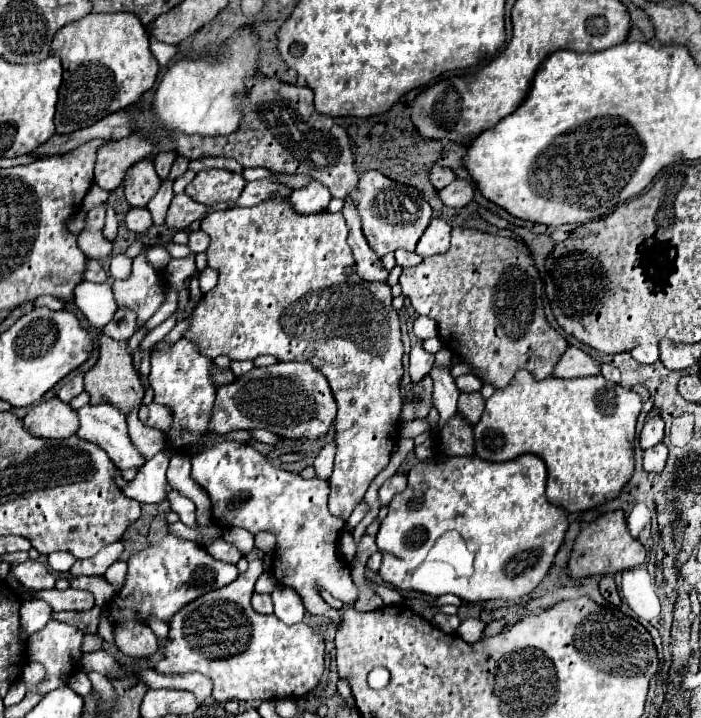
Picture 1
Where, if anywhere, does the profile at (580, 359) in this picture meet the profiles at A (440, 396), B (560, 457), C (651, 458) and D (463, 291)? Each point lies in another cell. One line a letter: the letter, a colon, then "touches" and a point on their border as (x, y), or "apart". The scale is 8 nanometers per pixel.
A: apart
B: touches (574, 378)
C: apart
D: touches (558, 359)

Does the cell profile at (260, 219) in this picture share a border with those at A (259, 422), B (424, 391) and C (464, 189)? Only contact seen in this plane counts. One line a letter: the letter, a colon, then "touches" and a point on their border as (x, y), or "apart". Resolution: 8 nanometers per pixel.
A: touches (323, 375)
B: touches (401, 407)
C: apart

